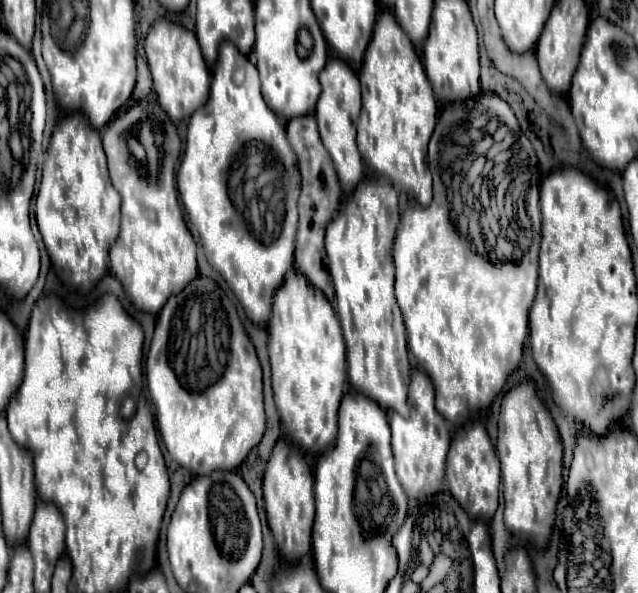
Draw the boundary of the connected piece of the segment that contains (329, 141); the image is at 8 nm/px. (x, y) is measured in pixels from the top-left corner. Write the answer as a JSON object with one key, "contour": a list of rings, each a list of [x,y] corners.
{"contour":[[[331,57],[319,75],[321,81],[321,95],[315,107],[315,119],[319,125],[319,133],[323,139],[325,149],[329,151],[331,159],[335,161],[335,169],[339,173],[339,181],[343,185],[343,191],[349,195],[355,185],[363,179],[363,159],[357,149],[357,119],[361,109],[361,95],[359,95],[359,79],[355,71],[339,57]]]}

